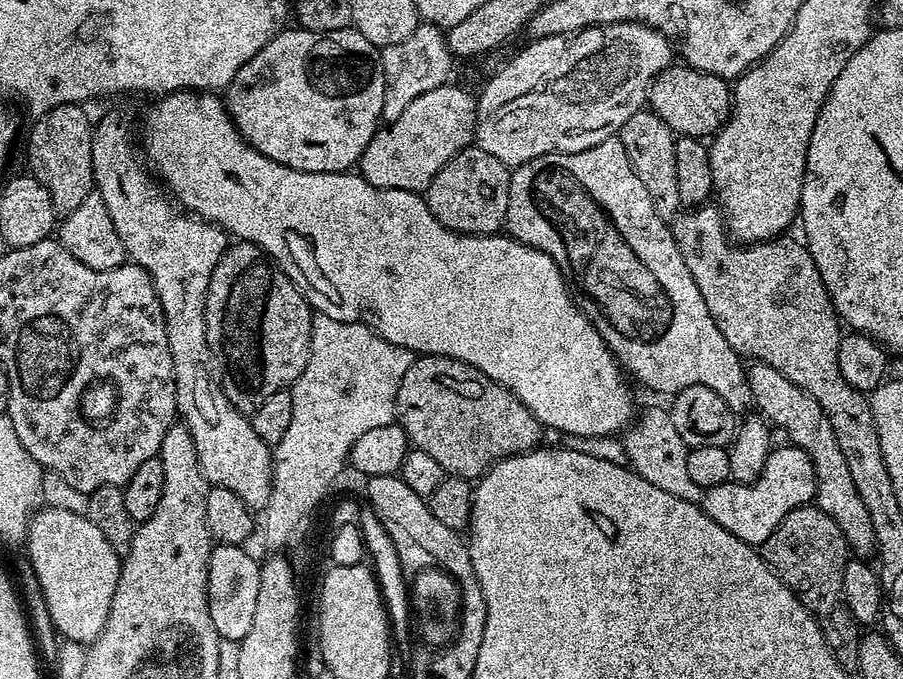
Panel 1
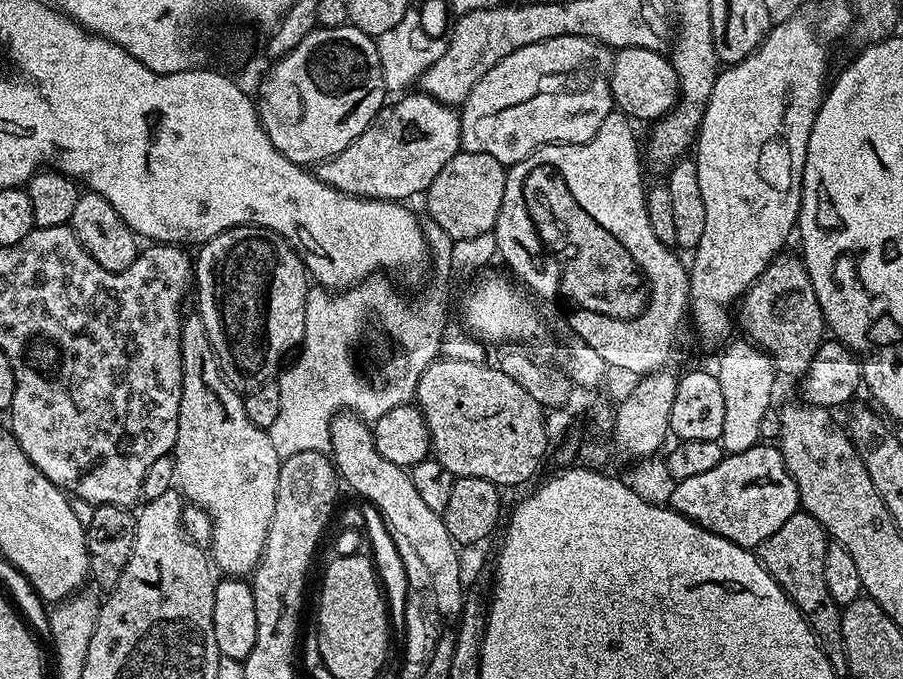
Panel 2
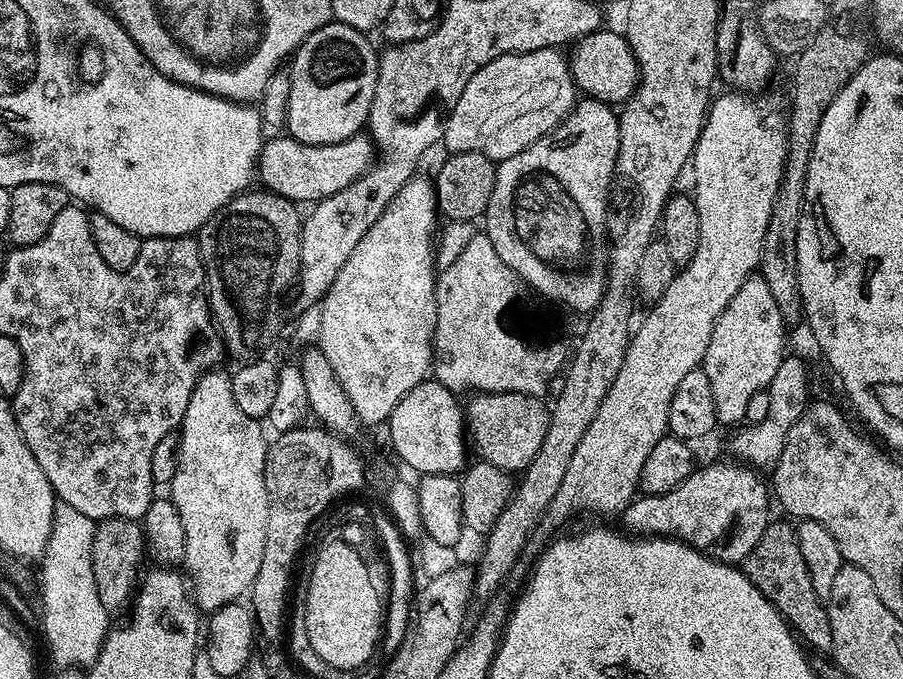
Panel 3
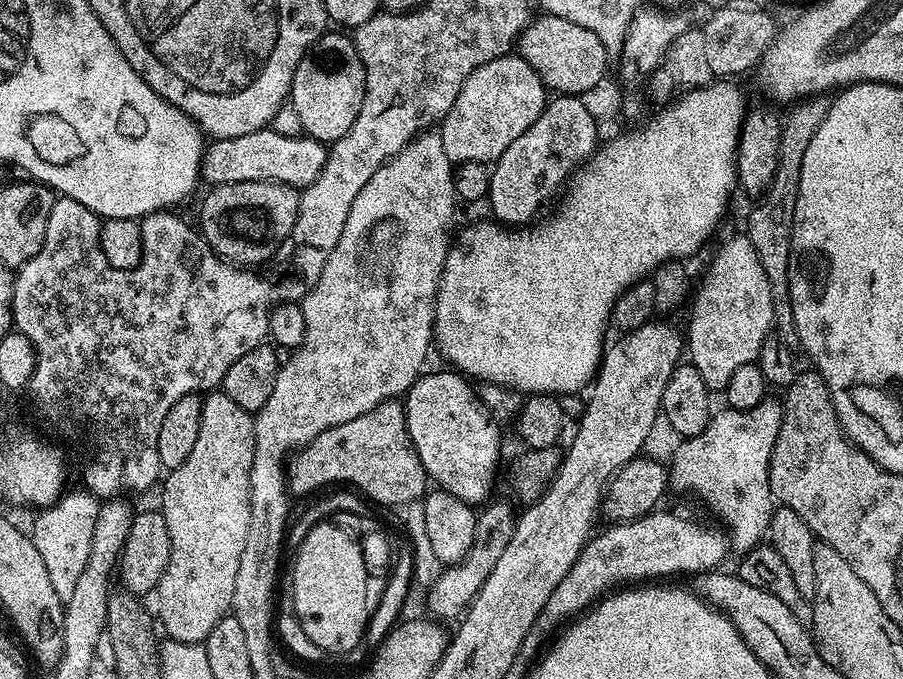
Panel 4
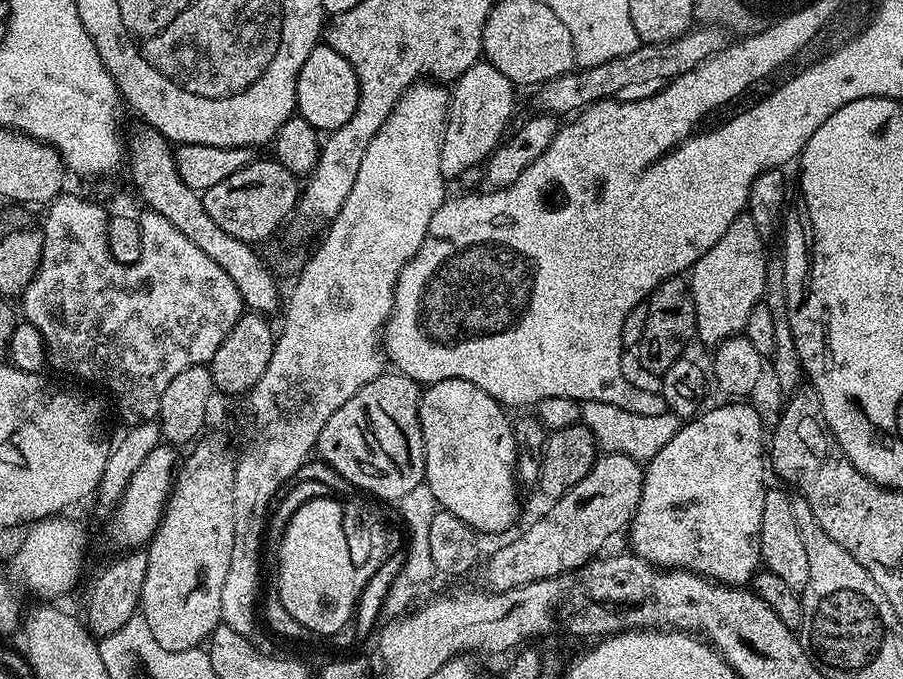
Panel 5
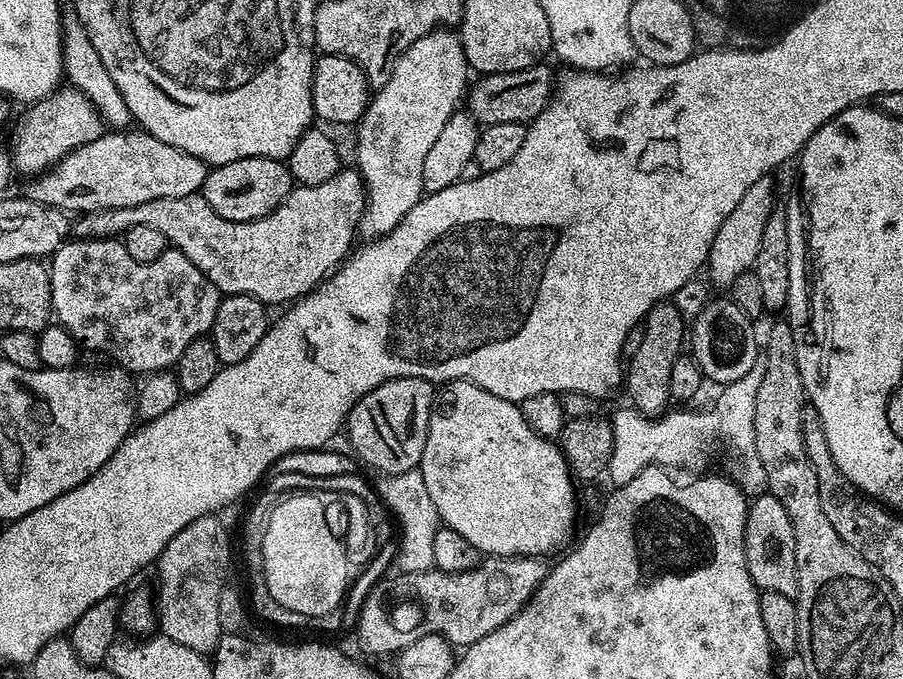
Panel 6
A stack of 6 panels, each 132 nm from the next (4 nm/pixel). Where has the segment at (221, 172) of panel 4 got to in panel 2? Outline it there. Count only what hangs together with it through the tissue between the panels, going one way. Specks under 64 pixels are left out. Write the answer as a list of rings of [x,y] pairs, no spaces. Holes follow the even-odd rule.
[[[420,90],[401,95],[397,100],[400,101],[393,108],[381,108],[370,126],[366,126],[366,130],[358,134],[358,138],[350,142],[350,146],[346,146],[346,150],[315,165],[314,175],[317,179],[347,196],[358,196],[365,200],[408,202],[411,196],[419,197],[427,193],[430,182],[438,178],[438,170],[442,170],[442,166],[446,166],[446,162],[450,162],[450,158],[454,158],[454,154],[461,151],[460,113],[453,105],[443,104],[432,96],[425,96]]]

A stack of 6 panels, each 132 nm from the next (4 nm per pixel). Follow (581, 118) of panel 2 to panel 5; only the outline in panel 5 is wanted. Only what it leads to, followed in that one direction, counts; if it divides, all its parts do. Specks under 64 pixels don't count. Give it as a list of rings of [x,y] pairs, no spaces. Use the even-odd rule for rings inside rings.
[[[487,62],[470,66],[470,70],[457,78],[450,92],[448,122],[444,126],[444,136],[440,139],[440,165],[445,181],[455,181],[462,170],[470,170],[470,166],[483,165],[492,151],[502,143],[509,131],[508,119],[512,116],[512,107],[516,104],[516,96],[512,92],[515,92],[514,86],[508,81],[506,74],[502,74],[502,70],[494,70],[494,66]]]

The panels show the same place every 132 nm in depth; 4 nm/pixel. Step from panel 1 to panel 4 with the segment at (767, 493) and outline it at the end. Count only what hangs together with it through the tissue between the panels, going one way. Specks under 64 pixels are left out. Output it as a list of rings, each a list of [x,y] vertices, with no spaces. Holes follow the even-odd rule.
[[[684,504],[678,505],[673,512],[664,507],[657,507],[637,520],[609,523],[605,532],[597,531],[593,535],[578,554],[574,566],[570,566],[566,578],[554,586],[554,594],[550,594],[536,619],[535,630],[528,633],[520,648],[521,657],[535,657],[541,651],[539,632],[555,633],[617,586],[644,582],[649,578],[672,578],[668,576],[675,572],[711,572],[723,565],[720,563],[724,555],[729,555],[730,540],[715,523],[700,524],[695,510]]]

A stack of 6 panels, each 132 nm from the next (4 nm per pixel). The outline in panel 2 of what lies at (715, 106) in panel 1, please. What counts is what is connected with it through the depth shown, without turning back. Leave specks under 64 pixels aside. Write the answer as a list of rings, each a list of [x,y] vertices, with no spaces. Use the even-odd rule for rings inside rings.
[[[622,48],[612,66],[612,98],[615,107],[633,121],[655,122],[665,116],[680,94],[680,83],[671,59],[664,52],[645,48]]]

